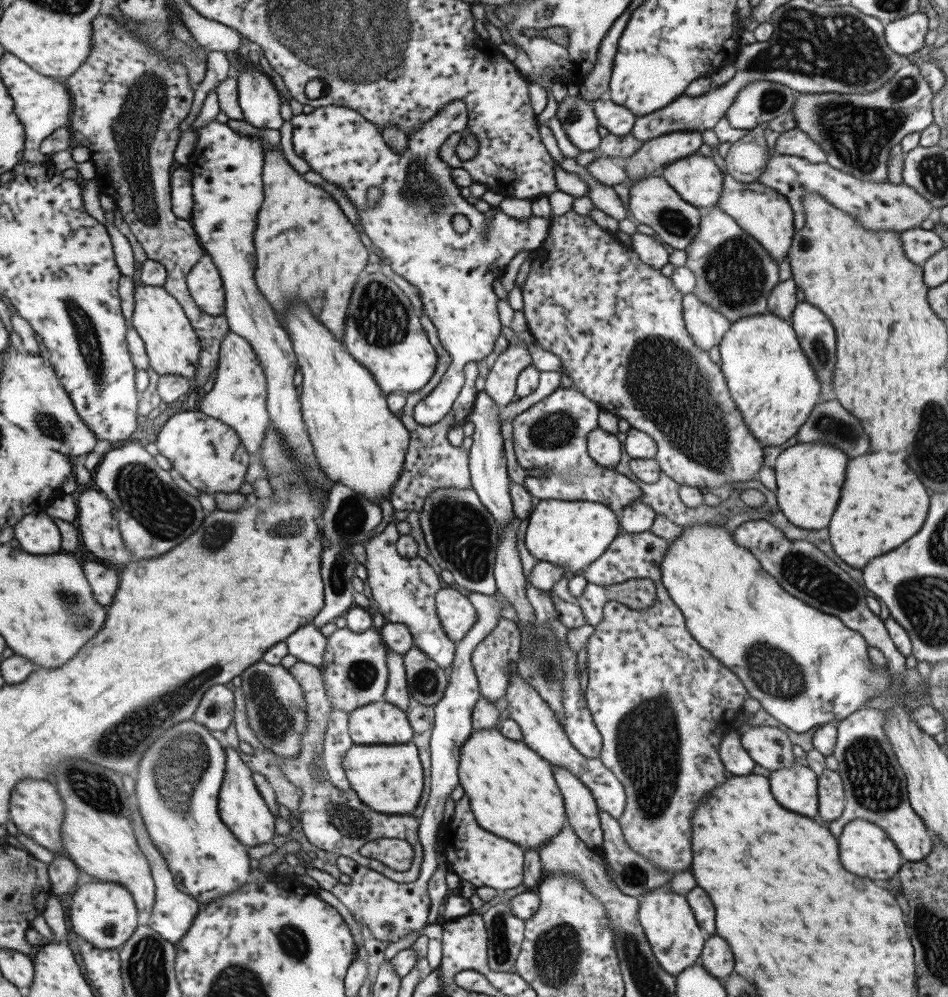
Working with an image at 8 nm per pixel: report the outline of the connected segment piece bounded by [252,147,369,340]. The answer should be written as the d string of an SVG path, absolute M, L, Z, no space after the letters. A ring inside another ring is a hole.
M280 147L264 151L261 178L263 200L256 215L252 240L257 260L255 286L275 310L281 327L285 308L289 308L295 298L309 306L315 320L319 320L335 340L342 340L349 294L363 274L369 252L331 195L305 181L287 163Z

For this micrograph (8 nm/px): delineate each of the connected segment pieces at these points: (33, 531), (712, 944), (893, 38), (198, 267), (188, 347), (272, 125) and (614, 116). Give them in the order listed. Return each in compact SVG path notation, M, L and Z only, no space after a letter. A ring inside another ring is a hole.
M45 513L25 515L14 529L16 539L27 553L45 556L45 554L65 552L59 526Z
M717 935L705 939L698 963L709 975L721 980L733 974L733 956L729 946Z
M921 12L888 22L883 29L886 45L895 54L905 58L908 54L924 46L924 36L928 31L927 18Z
M204 254L187 273L186 284L197 308L211 316L224 311L224 290L216 266L209 255Z
M137 283L133 289L133 310L129 325L143 341L148 368L161 375L194 376L200 346L194 330L179 303L163 288Z
M248 60L239 65L239 72L236 97L245 121L255 128L279 130L283 122L279 115L281 95L271 80Z
M606 96L595 99L592 102L592 109L598 124L615 136L629 134L636 119L627 108L611 102Z

